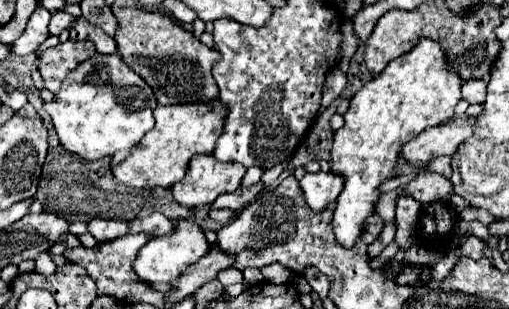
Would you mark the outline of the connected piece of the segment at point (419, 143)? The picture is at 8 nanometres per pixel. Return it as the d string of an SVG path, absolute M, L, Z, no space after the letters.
M454 117L452 121L424 129L418 137L404 145L400 157L408 159L412 165L426 165L434 157L440 155L454 155L460 143L464 143L474 129L476 117Z

